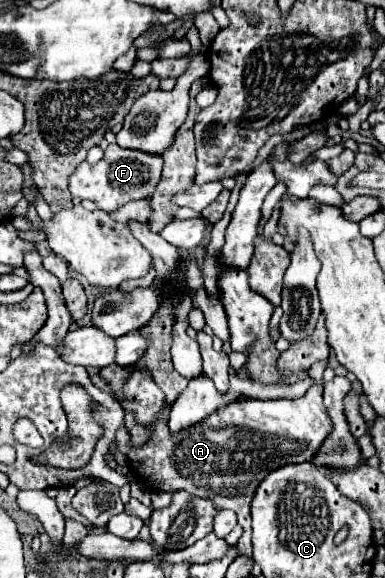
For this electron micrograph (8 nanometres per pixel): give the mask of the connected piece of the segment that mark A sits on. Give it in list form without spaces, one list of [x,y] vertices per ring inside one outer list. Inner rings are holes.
[[[328,360],[316,362],[310,366],[310,378],[314,378],[318,384],[312,386],[302,398],[266,400],[266,402],[264,400],[238,400],[238,402],[232,402],[232,404],[212,412],[204,422],[182,428],[180,432],[170,432],[170,428],[168,428],[170,408],[166,406],[166,396],[154,384],[152,374],[148,370],[134,366],[126,378],[126,384],[122,386],[122,394],[116,394],[114,390],[110,390],[108,382],[98,372],[92,374],[92,382],[96,388],[110,394],[124,408],[124,412],[132,412],[136,424],[140,424],[152,432],[152,438],[146,444],[132,446],[130,444],[130,430],[124,426],[124,422],[116,430],[118,448],[122,454],[128,456],[128,466],[132,470],[132,476],[140,484],[144,484],[150,490],[160,490],[160,492],[170,492],[170,494],[184,490],[190,496],[208,498],[208,500],[212,500],[212,504],[218,510],[234,510],[238,516],[238,524],[244,528],[244,534],[252,534],[250,502],[256,494],[258,484],[266,478],[268,472],[272,472],[276,468],[310,460],[318,452],[322,438],[326,438],[326,434],[330,434],[330,418],[322,406],[322,384],[320,384],[322,372],[326,370],[326,366],[328,366]]]

